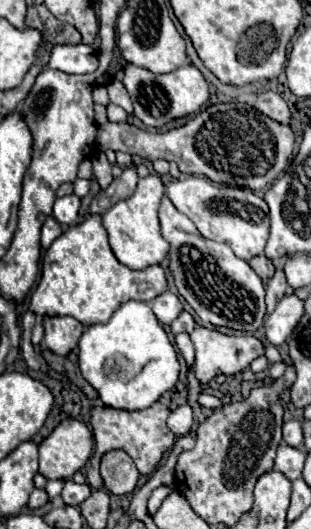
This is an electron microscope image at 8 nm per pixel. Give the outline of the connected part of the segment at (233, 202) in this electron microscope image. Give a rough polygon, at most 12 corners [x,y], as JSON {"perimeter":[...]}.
{"perimeter":[[200,176],[166,186],[204,238],[264,252],[268,204]]}

